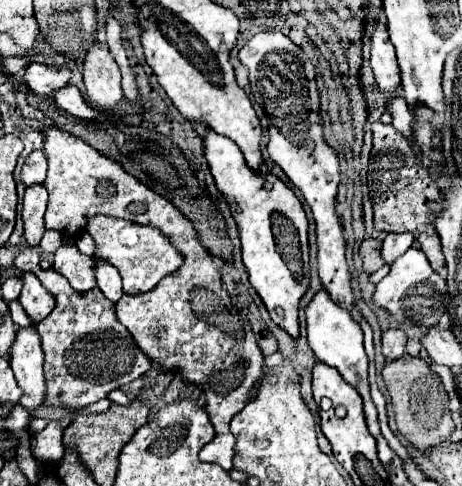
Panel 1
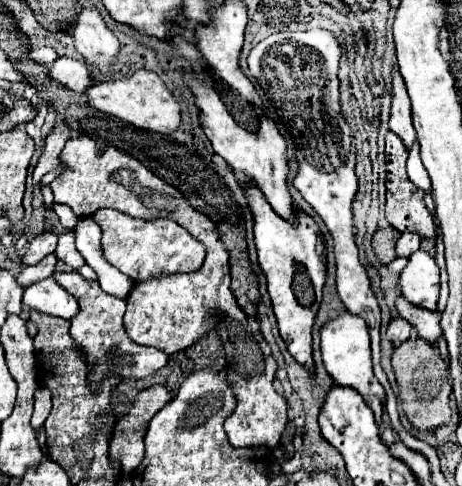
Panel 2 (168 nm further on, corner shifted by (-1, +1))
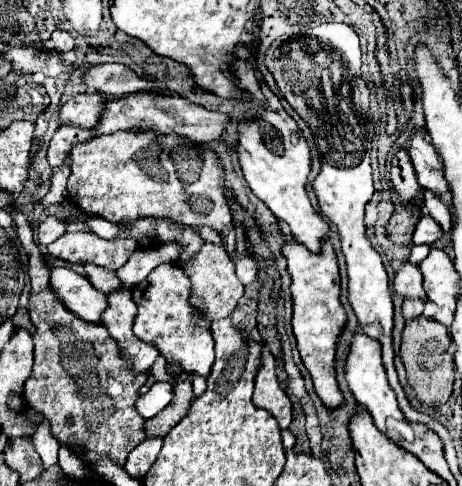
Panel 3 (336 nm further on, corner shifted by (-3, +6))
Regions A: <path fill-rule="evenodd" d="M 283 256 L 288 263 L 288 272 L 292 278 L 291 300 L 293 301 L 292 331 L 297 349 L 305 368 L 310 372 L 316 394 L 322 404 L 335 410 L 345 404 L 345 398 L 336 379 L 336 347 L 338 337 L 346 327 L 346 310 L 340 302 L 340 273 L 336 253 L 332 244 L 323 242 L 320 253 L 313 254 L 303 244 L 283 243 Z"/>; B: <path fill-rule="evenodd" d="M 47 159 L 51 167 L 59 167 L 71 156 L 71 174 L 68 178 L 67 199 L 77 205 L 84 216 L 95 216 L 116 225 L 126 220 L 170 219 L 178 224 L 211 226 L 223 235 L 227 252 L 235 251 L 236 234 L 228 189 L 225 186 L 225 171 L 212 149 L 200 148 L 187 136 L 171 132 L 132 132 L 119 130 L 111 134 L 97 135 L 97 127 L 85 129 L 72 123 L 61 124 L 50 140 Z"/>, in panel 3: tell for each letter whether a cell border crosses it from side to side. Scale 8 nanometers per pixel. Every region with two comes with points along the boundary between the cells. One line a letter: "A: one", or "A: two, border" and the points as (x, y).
A: one
B: two, border (97, 137), (78, 143), (71, 149), (70, 155)

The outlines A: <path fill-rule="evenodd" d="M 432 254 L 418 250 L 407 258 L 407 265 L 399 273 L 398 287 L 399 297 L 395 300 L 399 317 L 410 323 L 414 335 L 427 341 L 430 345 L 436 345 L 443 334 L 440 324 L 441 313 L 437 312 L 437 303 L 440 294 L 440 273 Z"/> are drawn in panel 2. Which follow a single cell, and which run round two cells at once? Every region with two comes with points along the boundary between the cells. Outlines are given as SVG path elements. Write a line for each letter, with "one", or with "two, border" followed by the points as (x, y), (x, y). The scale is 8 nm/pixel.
A: two, border (399, 296), (403, 296), (410, 303), (416, 304), (419, 307), (432, 311), (435, 310)

